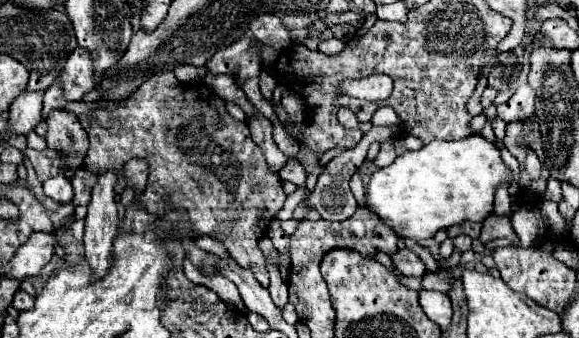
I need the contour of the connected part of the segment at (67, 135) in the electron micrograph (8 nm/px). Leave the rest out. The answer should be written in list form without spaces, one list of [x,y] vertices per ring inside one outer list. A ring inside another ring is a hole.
[[[53,109],[45,121],[47,121],[47,135],[45,135],[47,147],[53,147],[63,155],[73,155],[73,167],[65,171],[65,177],[71,177],[73,171],[79,165],[83,165],[83,157],[89,147],[87,133],[81,127],[77,115],[65,109]]]

